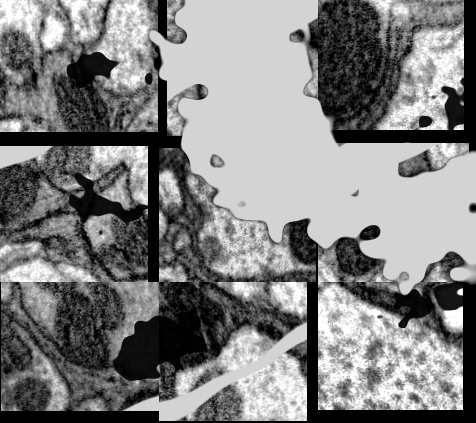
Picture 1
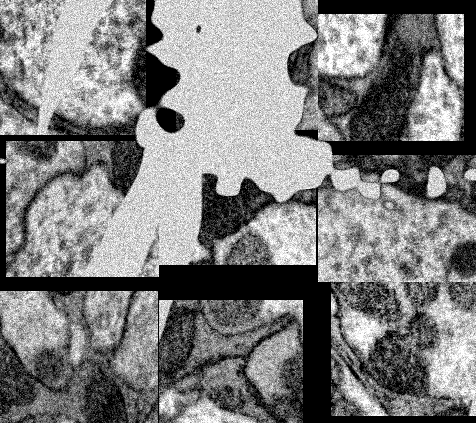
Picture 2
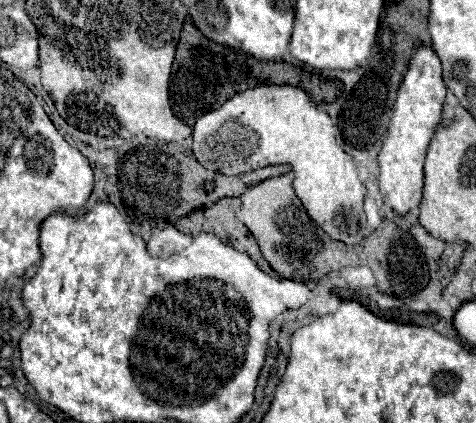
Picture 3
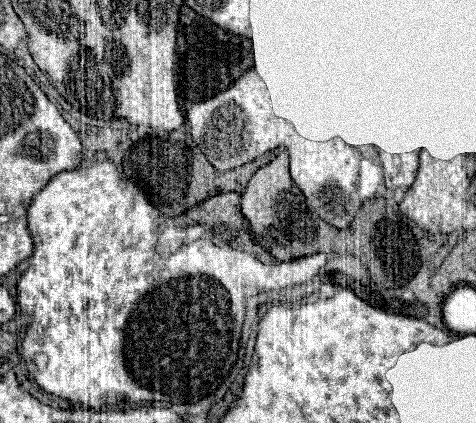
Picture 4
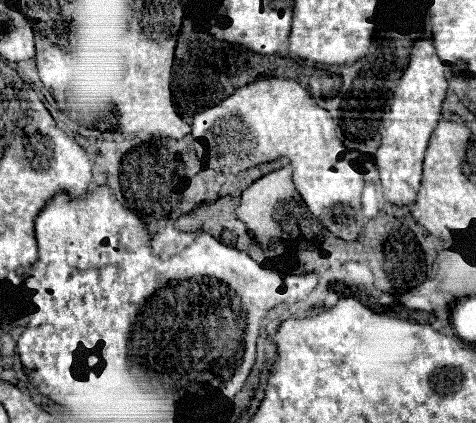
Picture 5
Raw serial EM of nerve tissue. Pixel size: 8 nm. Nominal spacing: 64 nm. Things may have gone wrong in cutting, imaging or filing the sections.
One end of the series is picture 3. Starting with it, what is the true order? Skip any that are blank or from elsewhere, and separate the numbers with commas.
3, 5, 2, 4, 1

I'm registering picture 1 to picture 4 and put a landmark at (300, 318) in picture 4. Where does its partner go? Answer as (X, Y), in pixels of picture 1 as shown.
(456, 41)

